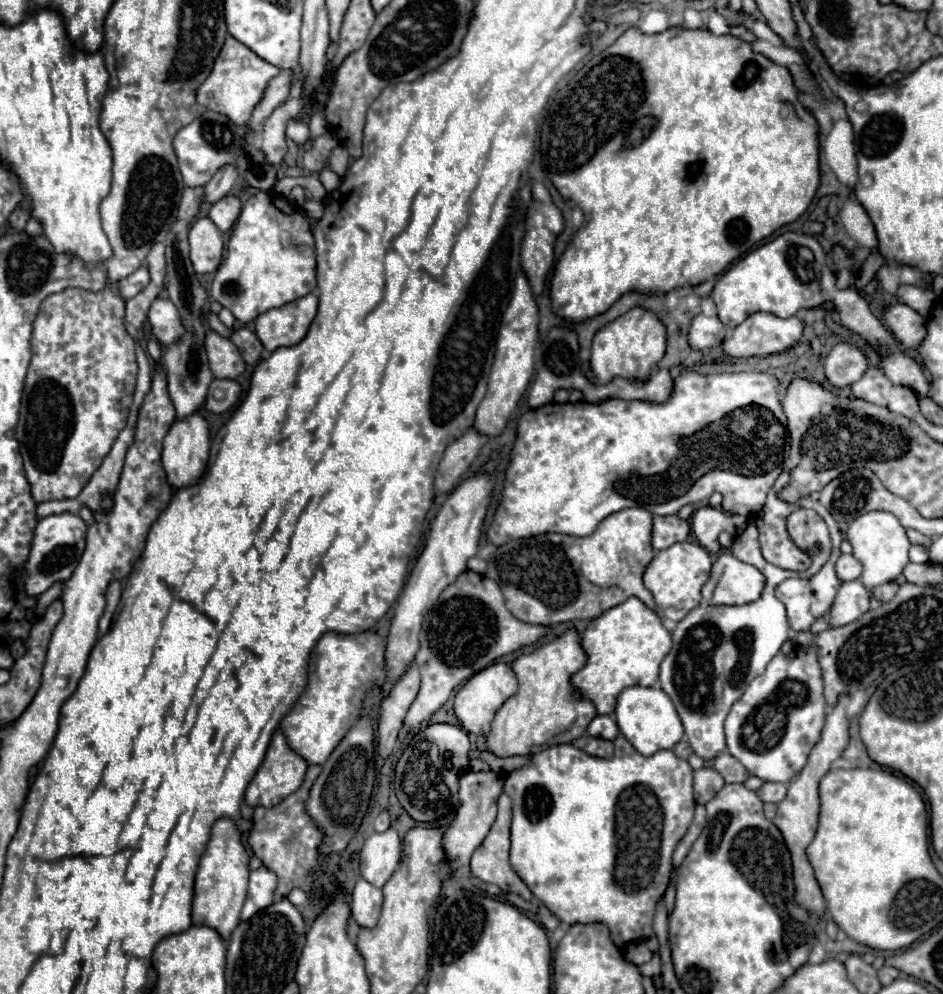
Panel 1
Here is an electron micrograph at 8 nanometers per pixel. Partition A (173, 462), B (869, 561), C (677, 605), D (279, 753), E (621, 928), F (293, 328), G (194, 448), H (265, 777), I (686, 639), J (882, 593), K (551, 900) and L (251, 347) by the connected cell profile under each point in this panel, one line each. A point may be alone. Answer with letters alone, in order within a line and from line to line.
A G
B
C
D H
E K
F
I
J
L

